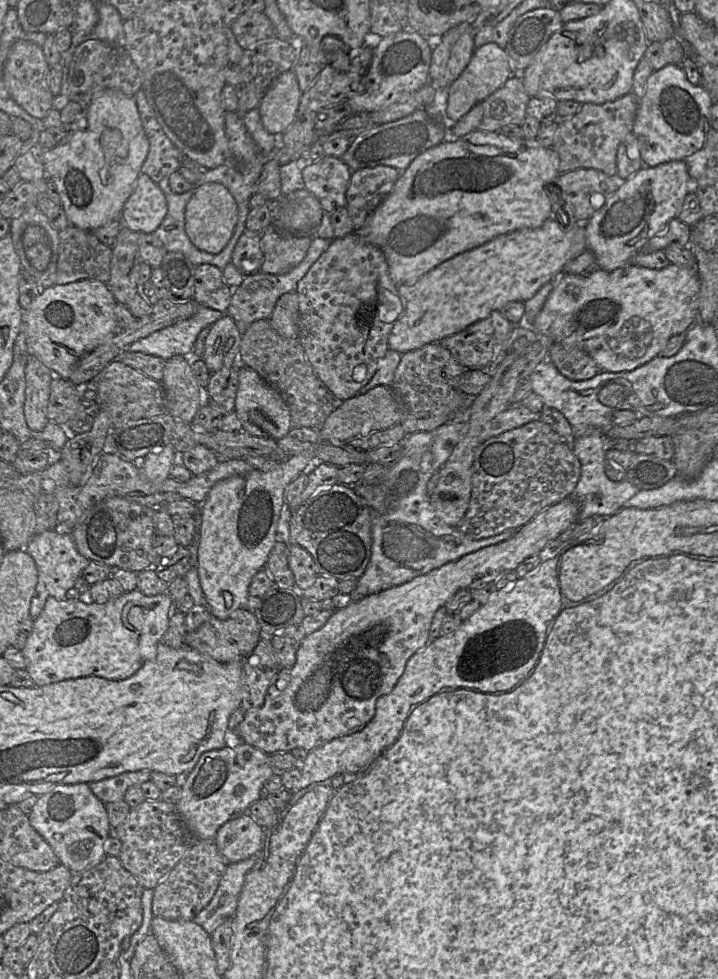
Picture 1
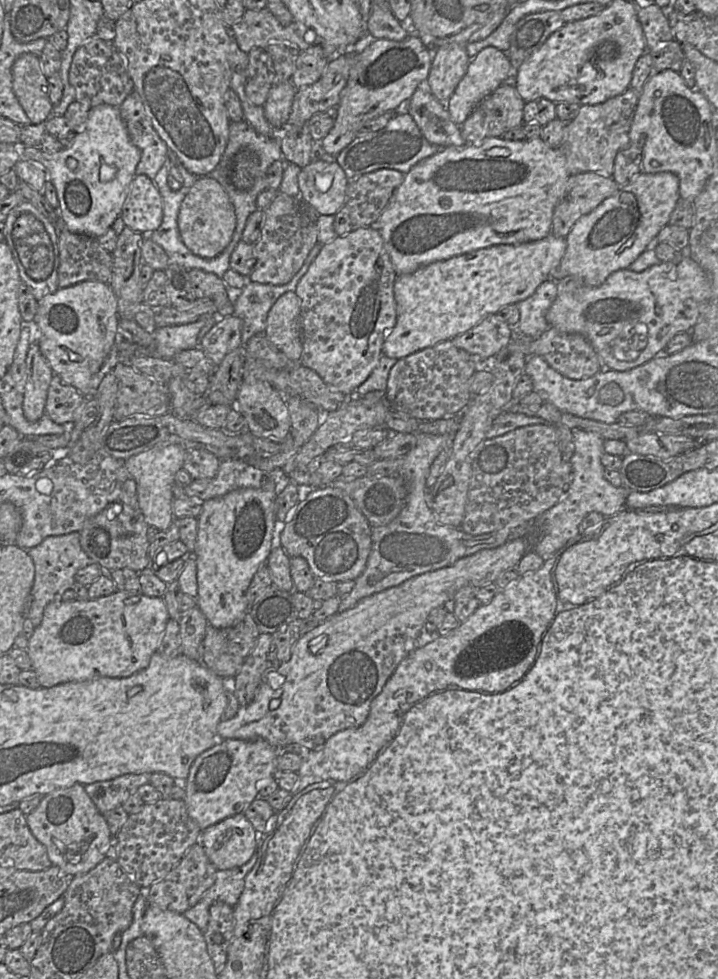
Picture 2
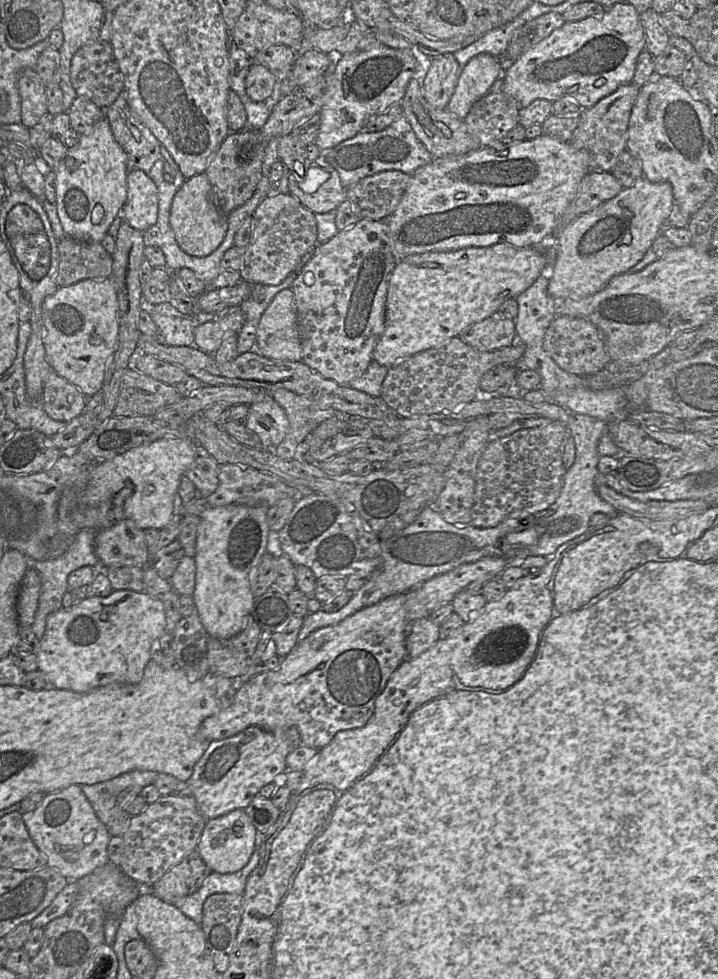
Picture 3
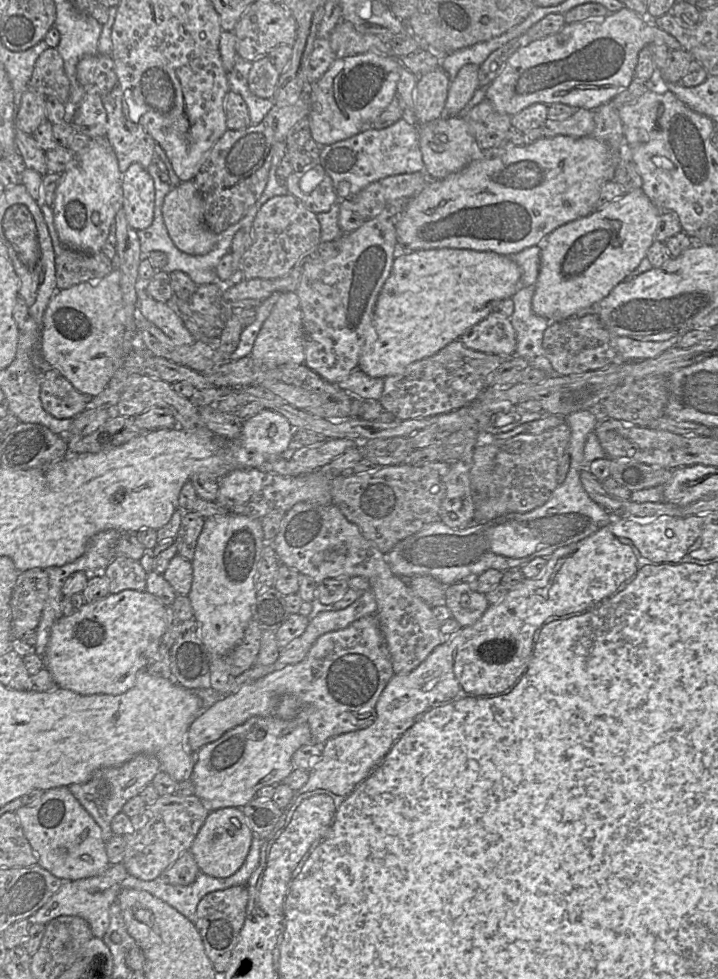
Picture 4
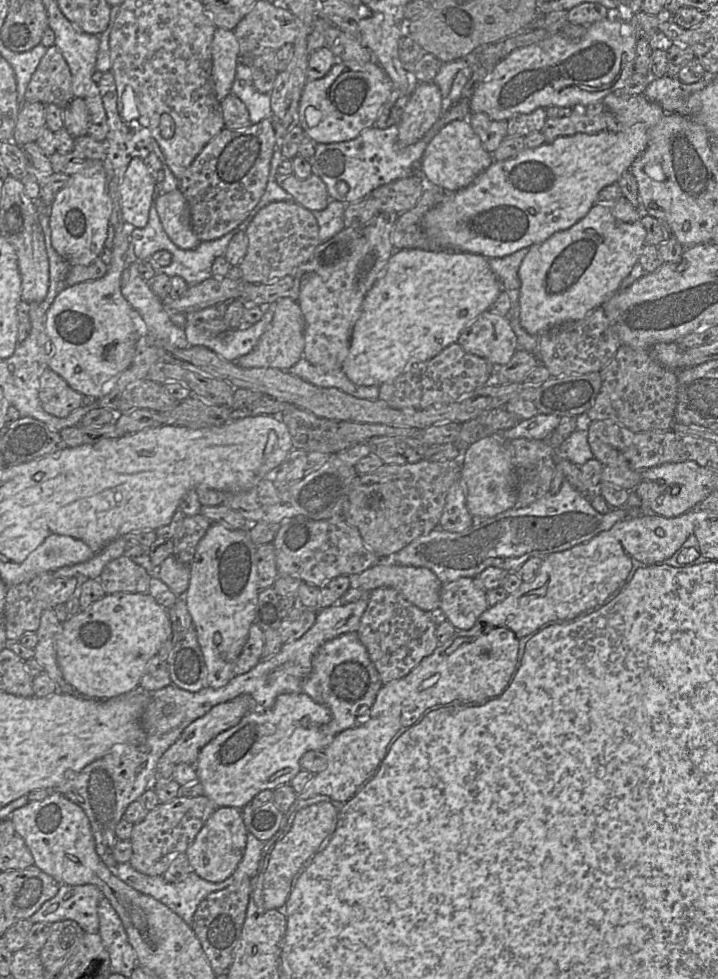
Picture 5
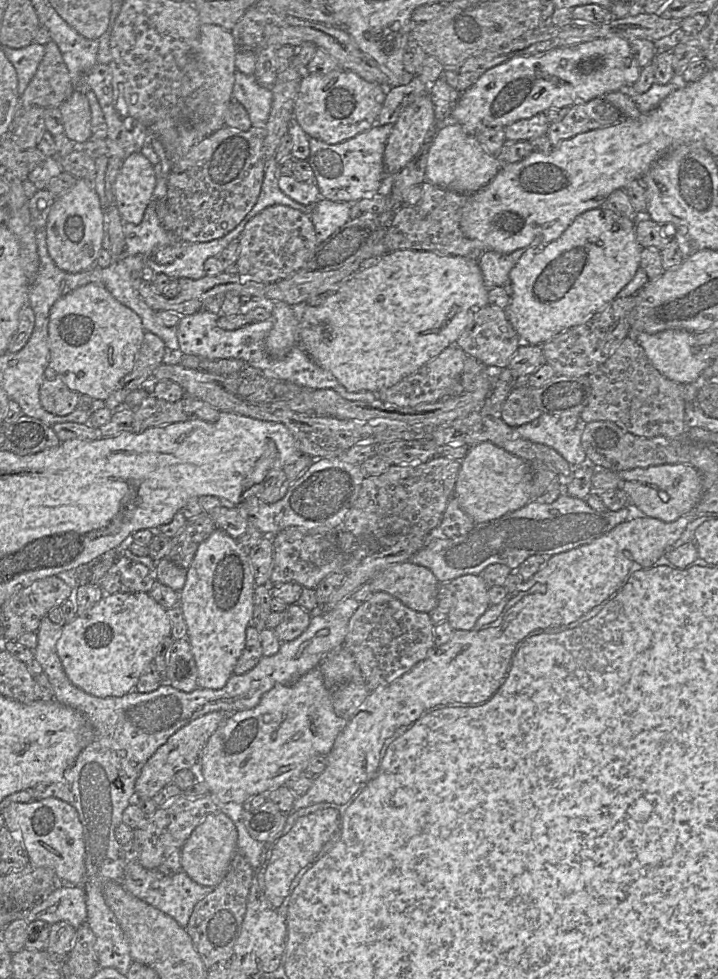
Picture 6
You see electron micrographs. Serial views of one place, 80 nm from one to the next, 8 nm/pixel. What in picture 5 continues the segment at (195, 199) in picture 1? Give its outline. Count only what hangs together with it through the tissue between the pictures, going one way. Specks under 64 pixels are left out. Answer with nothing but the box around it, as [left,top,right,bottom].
[156,189,202,249]

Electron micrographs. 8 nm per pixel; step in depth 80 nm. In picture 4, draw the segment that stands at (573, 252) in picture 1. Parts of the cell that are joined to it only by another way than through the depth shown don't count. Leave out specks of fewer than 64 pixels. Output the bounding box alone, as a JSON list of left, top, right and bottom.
[358,248,521,378]

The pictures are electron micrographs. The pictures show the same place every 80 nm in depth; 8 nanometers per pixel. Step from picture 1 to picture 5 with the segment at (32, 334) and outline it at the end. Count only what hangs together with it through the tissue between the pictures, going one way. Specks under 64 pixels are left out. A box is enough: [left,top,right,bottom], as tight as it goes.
[45,222,142,398]

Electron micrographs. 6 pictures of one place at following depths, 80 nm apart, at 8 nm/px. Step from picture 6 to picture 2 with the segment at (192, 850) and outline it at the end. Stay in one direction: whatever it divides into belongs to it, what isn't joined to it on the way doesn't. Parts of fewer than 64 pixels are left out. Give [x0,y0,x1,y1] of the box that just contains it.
[200,813,258,870]

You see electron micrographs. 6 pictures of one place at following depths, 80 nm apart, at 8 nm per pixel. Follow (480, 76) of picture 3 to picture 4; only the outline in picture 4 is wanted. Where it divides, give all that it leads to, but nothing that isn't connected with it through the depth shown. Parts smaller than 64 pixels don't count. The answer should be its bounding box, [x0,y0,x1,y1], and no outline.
[441,64,479,117]

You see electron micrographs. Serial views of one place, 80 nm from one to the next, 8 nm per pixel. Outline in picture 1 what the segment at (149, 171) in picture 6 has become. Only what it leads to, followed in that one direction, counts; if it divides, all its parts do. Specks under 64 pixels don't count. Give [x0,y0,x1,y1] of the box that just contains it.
[121,173,167,233]

